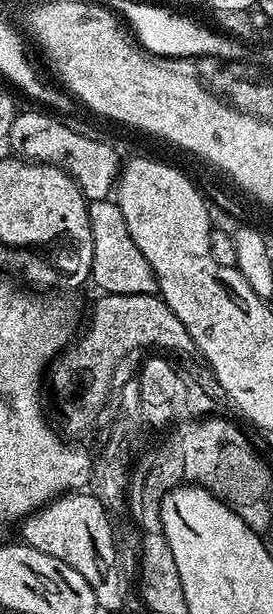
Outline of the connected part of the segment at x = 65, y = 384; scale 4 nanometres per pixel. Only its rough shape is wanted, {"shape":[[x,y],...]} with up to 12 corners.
{"shape":[[104,293],[50,363],[55,389],[105,378],[137,344],[196,351],[160,295]]}

